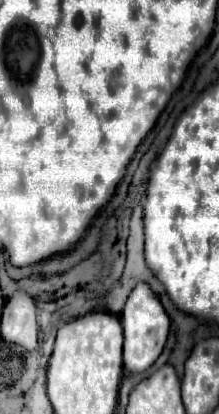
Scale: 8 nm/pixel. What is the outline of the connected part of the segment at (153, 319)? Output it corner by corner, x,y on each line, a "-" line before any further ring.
139,282
133,292
129,294
125,308
121,312
121,324
125,332
125,348
123,348
123,368
131,374
135,372
145,372
147,368
153,366
153,362
159,358
163,352
167,334
169,334
169,316
165,314
159,298
151,292
151,288
145,282

